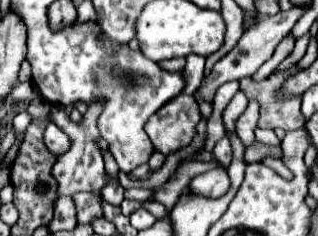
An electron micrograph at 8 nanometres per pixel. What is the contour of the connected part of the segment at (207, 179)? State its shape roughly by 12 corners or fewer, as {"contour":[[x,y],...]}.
{"contour":[[224,168],[194,176],[188,188],[202,196],[220,198],[230,178]]}

